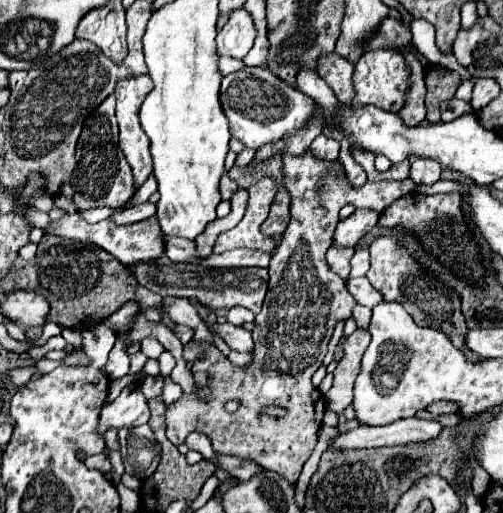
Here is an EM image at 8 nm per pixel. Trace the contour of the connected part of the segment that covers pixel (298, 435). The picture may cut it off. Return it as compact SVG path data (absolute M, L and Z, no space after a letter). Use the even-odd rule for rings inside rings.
M309 149L303 155L289 155L281 153L283 159L283 187L291 195L291 219L289 225L283 233L283 239L273 251L271 263L269 263L269 291L263 303L261 313L255 317L255 329L253 329L253 339L257 347L253 349L253 363L245 369L231 365L215 345L203 345L201 341L189 341L183 347L183 359L185 361L195 361L191 367L193 377L199 387L209 385L211 395L209 399L199 399L195 395L183 395L179 401L171 403L167 407L167 439L173 445L185 443L185 437L191 431L199 431L211 439L213 451L219 455L235 455L239 459L249 459L255 463L261 463L265 469L277 471L283 479L289 483L295 483L301 475L303 463L309 459L309 455L315 449L317 443L317 431L321 427L323 411L325 407L319 405L323 403L323 395L311 385L311 375L321 367L325 355L327 355L327 345L333 335L333 329L339 321L345 321L351 317L353 307L357 301L345 291L345 281L337 277L325 261L325 253L331 245L331 237L335 231L335 225L339 221L339 211L345 205L355 205L357 209L373 209L377 213L383 213L393 201L397 201L403 195L409 195L415 191L415 185L411 179L403 181L367 181L365 185L351 187L341 163L333 161L323 161L317 159ZM205 353L207 357L203 361L197 361L197 355ZM229 399L239 399L241 407L237 413L227 413L225 411L225 401ZM265 405L279 405L287 409L287 415L283 419L269 419L261 417L259 409Z

